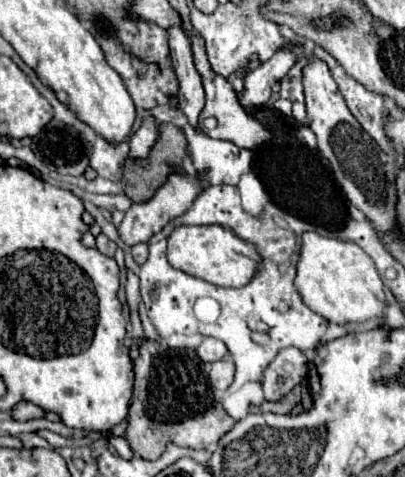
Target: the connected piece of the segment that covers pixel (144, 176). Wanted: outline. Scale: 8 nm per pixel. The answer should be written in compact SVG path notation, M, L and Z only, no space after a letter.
M160 124L158 128L158 140L156 144L150 148L150 156L142 158L142 160L126 160L124 162L124 176L122 176L122 186L124 186L124 194L132 200L132 202L146 202L148 198L152 198L152 194L156 192L156 188L160 188L166 180L166 176L170 172L180 172L180 160L186 156L186 138L182 134L182 130L174 124Z

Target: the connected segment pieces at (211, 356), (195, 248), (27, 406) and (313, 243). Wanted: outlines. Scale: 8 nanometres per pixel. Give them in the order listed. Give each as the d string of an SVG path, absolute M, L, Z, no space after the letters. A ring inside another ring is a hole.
M204 338L204 342L196 348L196 352L202 362L216 362L228 354L228 348L224 348L224 342L216 338Z
M218 224L174 228L174 232L168 236L166 256L172 268L196 276L200 280L206 280L210 284L230 286L230 288L240 288L248 284L260 262L252 244L240 240L234 232Z
M20 402L14 410L12 410L14 420L32 420L32 418L42 418L44 410L32 402Z
M310 230L302 234L296 288L308 308L340 326L380 320L388 308L384 284L372 258L352 240L326 238Z

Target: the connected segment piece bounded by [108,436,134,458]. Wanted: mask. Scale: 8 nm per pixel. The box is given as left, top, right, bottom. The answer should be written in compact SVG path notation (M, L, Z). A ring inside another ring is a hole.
M108 436L108 438L110 438L110 440L108 440L108 442L110 442L110 446L114 446L114 448L116 448L116 452L118 452L118 454L122 454L122 458L132 458L132 454L134 454L134 452L132 452L130 444L128 444L122 436Z

